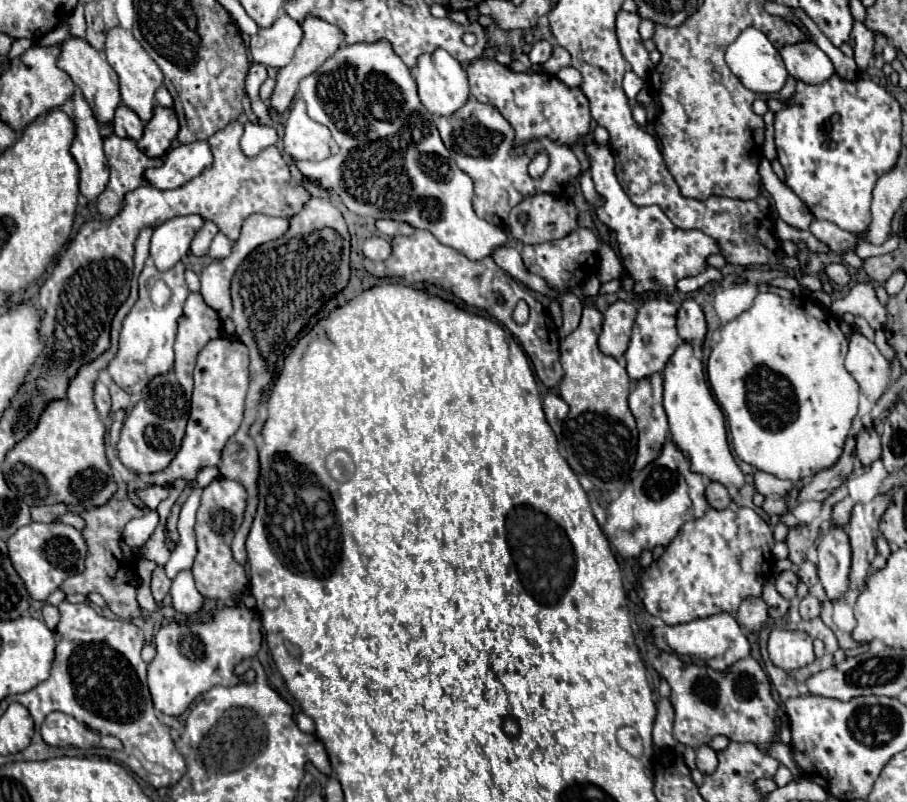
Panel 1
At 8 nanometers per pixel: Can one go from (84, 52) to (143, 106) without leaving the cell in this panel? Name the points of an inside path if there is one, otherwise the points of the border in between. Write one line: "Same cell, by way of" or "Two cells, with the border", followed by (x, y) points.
Two cells, with the border (103, 52), (106, 56), (107, 62), (109, 62), (109, 64), (113, 67), (113, 70), (115, 70), (115, 72), (117, 73), (122, 103)

